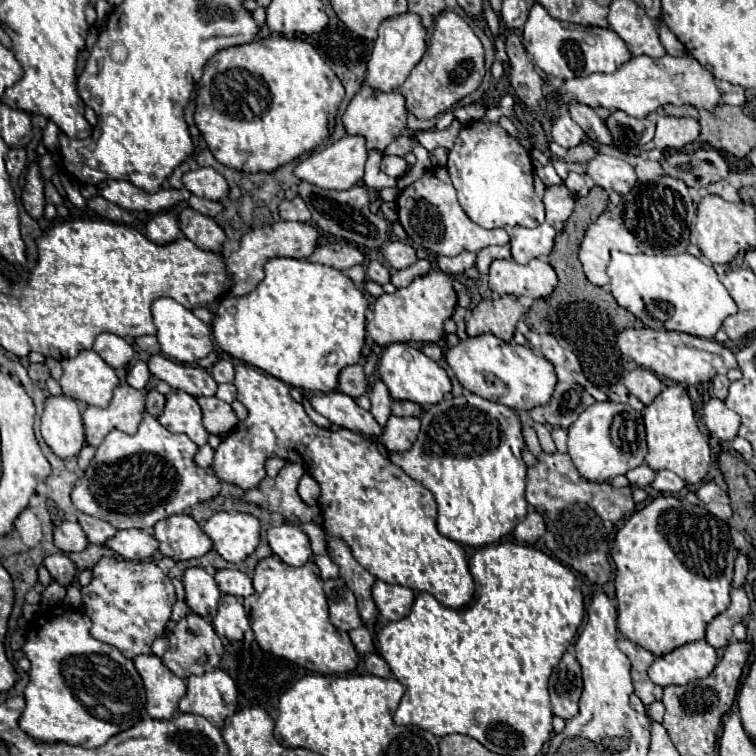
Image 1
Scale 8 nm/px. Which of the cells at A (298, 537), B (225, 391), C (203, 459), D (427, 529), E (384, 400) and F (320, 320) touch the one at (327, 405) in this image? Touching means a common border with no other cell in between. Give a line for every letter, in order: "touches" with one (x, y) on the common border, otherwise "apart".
A: apart
B: apart
C: apart
D: touches (359, 433)
E: touches (374, 419)
F: touches (321, 392)

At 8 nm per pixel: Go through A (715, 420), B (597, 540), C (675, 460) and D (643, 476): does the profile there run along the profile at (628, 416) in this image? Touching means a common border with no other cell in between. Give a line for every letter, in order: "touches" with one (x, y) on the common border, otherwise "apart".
A: apart
B: touches (579, 472)
C: touches (645, 435)
D: touches (635, 467)

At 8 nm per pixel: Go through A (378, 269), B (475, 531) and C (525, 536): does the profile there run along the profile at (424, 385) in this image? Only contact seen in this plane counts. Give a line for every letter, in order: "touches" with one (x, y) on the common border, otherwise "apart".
A: apart
B: touches (437, 402)
C: apart

